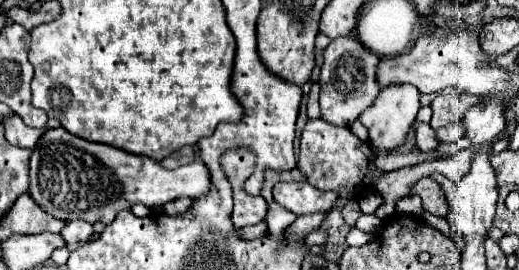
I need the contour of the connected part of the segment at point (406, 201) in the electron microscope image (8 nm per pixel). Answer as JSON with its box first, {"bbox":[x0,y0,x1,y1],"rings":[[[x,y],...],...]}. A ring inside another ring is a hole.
{"bbox":[397,197,425,217],"rings":[[[403,197],[403,199],[399,199],[397,201],[397,211],[401,215],[411,215],[411,217],[421,217],[425,213],[419,197]]]}

